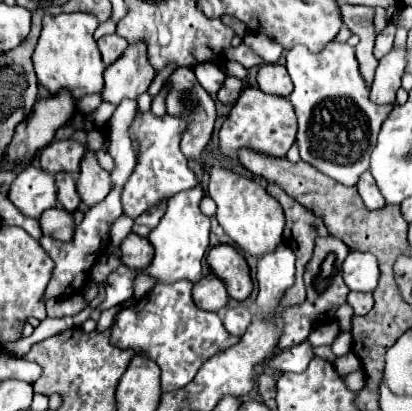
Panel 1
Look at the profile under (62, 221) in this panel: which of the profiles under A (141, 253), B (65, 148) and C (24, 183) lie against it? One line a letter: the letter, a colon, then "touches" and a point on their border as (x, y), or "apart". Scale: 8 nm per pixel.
A: apart
B: apart
C: touches (47, 209)

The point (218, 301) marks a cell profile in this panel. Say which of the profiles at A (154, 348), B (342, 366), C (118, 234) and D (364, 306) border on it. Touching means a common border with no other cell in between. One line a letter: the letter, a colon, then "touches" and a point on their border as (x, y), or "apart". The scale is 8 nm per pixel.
A: touches (197, 305)
B: apart
C: apart
D: apart

